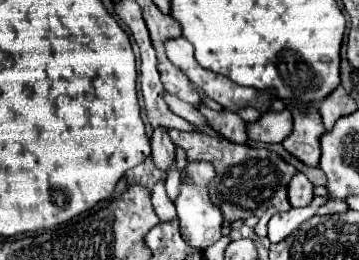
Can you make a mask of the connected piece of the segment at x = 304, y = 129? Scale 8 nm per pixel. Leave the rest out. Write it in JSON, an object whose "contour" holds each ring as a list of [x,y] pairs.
{"contour":[[[315,105],[307,111],[293,109],[293,119],[293,133],[283,141],[283,147],[307,167],[317,167],[321,157],[319,137],[323,137],[325,133],[319,111]]]}

